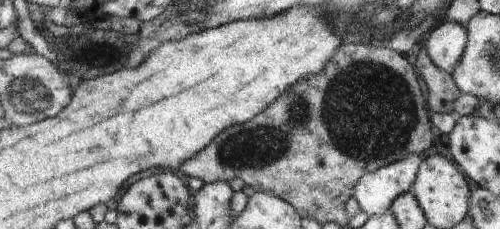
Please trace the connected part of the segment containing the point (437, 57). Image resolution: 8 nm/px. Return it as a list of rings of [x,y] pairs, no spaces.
[[[441,18],[424,35],[422,41],[429,61],[438,70],[451,75],[465,51],[466,28]]]

